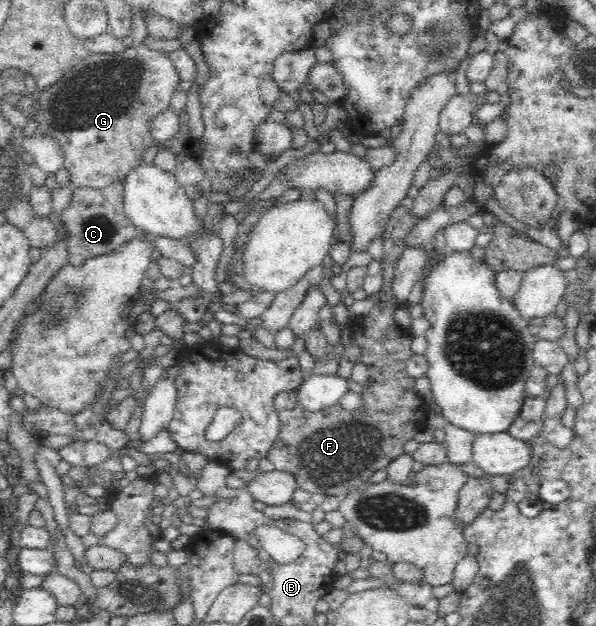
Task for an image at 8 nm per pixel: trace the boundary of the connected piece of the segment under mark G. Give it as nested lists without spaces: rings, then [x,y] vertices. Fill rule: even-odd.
[[[144,44],[132,46],[118,54],[89,54],[60,83],[42,92],[39,109],[33,113],[34,120],[38,122],[36,134],[56,137],[64,151],[65,168],[70,172],[69,182],[75,189],[106,188],[109,184],[124,180],[132,169],[141,164],[146,150],[158,146],[160,142],[151,133],[151,122],[170,109],[171,98],[179,92],[181,81],[171,56]]]

